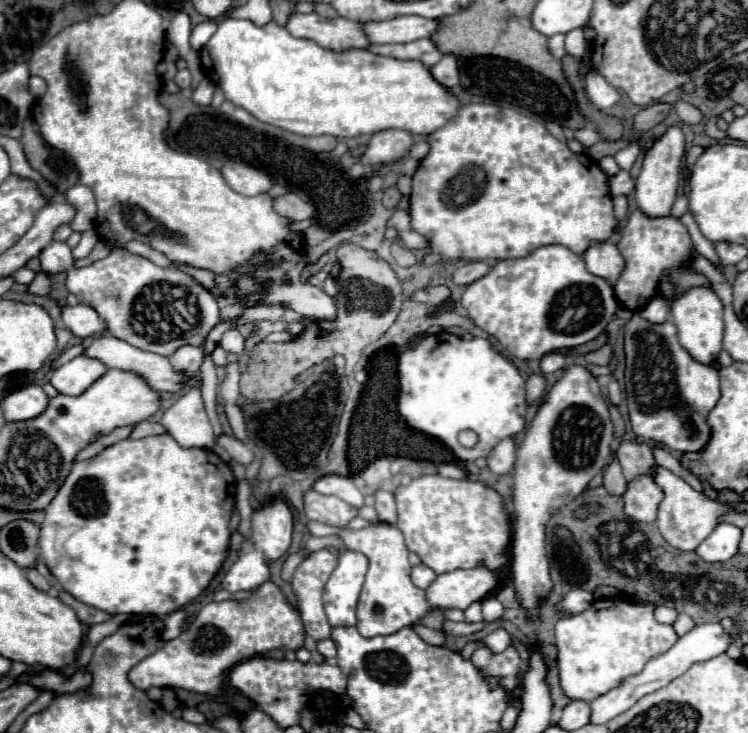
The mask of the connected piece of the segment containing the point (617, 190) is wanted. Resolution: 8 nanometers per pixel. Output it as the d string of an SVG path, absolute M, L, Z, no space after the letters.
M620 170L616 176L610 178L610 194L618 196L618 194L630 194L634 190L634 180L630 176L630 172Z

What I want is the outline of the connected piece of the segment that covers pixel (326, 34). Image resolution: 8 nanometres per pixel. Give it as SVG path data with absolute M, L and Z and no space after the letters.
M292 12L284 26L296 38L316 40L324 48L332 48L336 52L348 48L366 48L368 40L360 36L360 24L346 18L322 18L316 12L298 14Z

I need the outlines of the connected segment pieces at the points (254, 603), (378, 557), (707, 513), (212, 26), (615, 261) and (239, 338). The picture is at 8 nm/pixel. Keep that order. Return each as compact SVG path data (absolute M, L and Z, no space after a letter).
M268 582L253 591L250 598L206 604L178 638L166 642L160 650L138 662L128 676L140 690L158 686L222 696L226 694L226 674L236 664L270 650L288 648L296 652L302 646L304 624L300 612L286 600L284 592L274 582Z
M372 524L362 530L342 528L336 536L344 540L348 550L362 552L368 558L368 572L356 606L356 628L364 638L394 634L406 626L420 622L428 612L432 612L424 590L416 588L410 580L412 566L408 562L408 548L404 544L402 532L396 526Z
M656 468L654 480L664 488L664 494L666 494L666 498L662 500L662 504L658 508L656 526L658 526L658 530L662 534L662 538L668 544L672 544L674 548L680 548L684 552L696 550L698 544L716 528L716 524L720 522L720 516L730 512L730 504L728 502L718 502L718 500L708 498L704 492L694 490L682 478L674 476L670 470Z
M206 20L206 22L198 24L198 26L194 26L192 36L190 36L190 46L192 46L192 50L198 52L198 50L208 42L208 38L216 32L216 26L218 26L216 20Z
M596 242L584 252L584 262L588 272L600 276L612 284L624 268L624 258L612 242Z
M230 328L230 330L224 332L220 346L222 346L226 352L230 352L230 354L238 354L238 356L240 356L240 354L244 352L244 348L246 348L246 344L244 344L244 336L242 336L238 330L234 330L234 328Z

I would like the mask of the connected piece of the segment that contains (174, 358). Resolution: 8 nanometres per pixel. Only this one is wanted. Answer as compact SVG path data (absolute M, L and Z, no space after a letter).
M184 346L170 356L170 364L176 372L182 372L184 376L196 376L198 370L200 370L202 358L204 358L204 354L202 354L200 348Z

